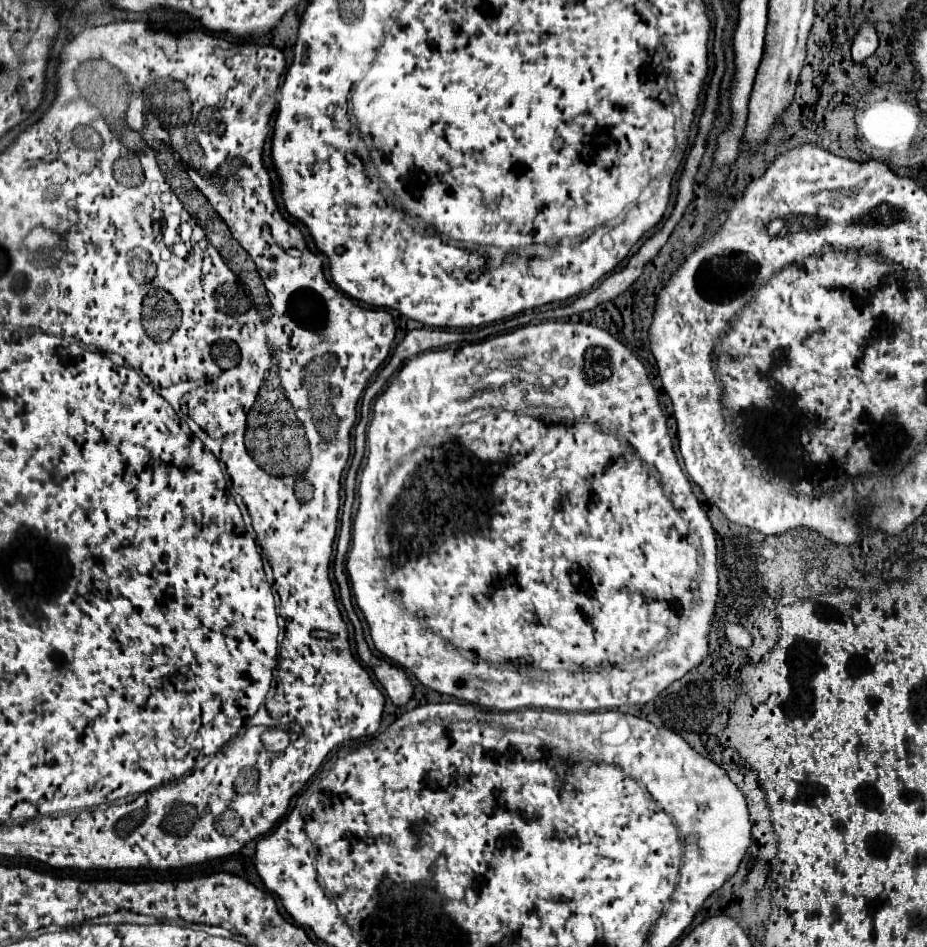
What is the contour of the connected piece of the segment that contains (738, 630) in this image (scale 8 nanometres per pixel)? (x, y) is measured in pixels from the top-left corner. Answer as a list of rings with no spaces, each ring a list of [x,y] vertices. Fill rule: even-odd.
[[[728,625],[726,627],[726,641],[738,649],[748,649],[752,645],[750,633],[740,625]]]

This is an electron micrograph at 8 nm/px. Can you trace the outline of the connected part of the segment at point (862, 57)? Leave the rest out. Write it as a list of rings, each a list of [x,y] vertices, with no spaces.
[[[870,25],[860,27],[854,43],[852,43],[852,59],[854,63],[864,63],[868,57],[872,57],[878,49],[878,37]]]

